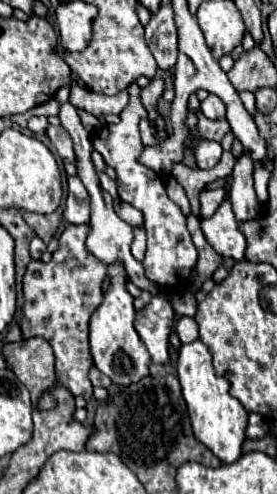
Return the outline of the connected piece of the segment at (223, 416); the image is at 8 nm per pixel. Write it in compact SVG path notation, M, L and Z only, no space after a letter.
M201 340L181 346L179 358L177 358L177 376L183 388L183 398L187 402L193 434L223 464L233 464L241 456L241 446L245 442L245 428L247 428L249 414L243 408L243 404L229 394L231 382L215 374L215 368L211 364L211 352Z

